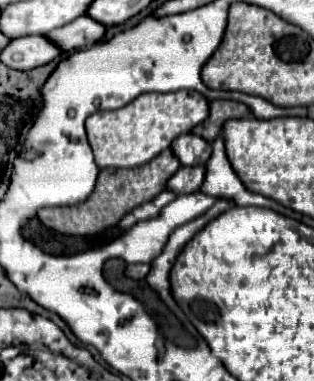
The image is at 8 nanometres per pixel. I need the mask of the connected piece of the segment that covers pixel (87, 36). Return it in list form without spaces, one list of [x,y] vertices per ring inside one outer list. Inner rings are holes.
[[[78,17],[78,21],[72,21],[70,25],[64,25],[62,29],[54,29],[54,33],[48,33],[62,45],[64,51],[70,49],[82,49],[84,43],[98,43],[106,33],[106,27],[90,17]]]

